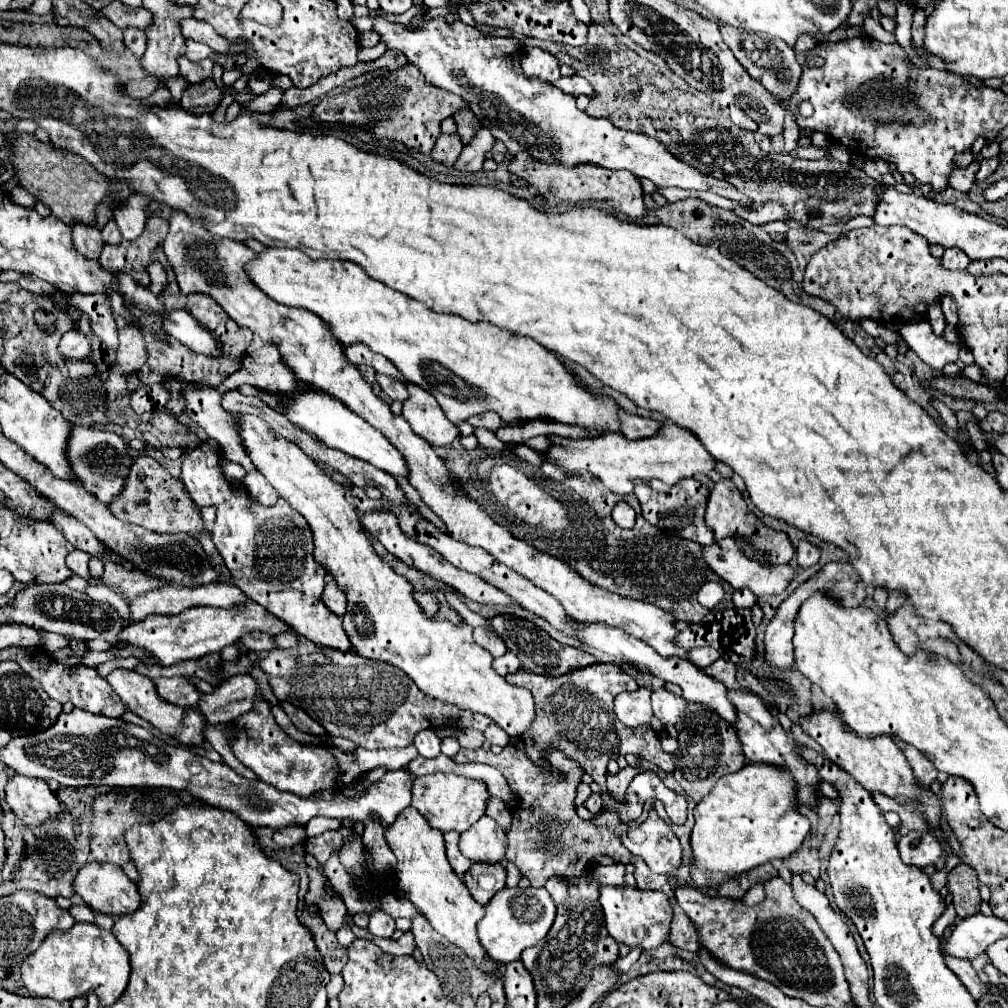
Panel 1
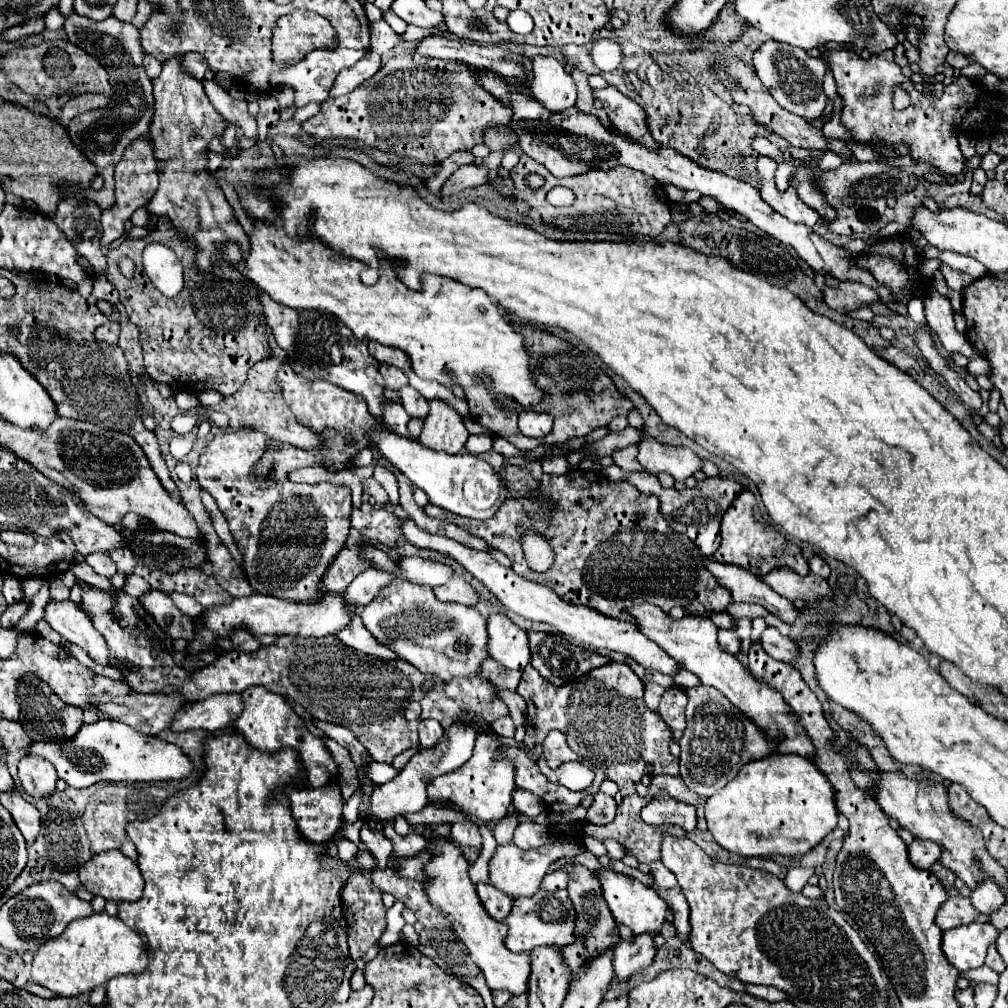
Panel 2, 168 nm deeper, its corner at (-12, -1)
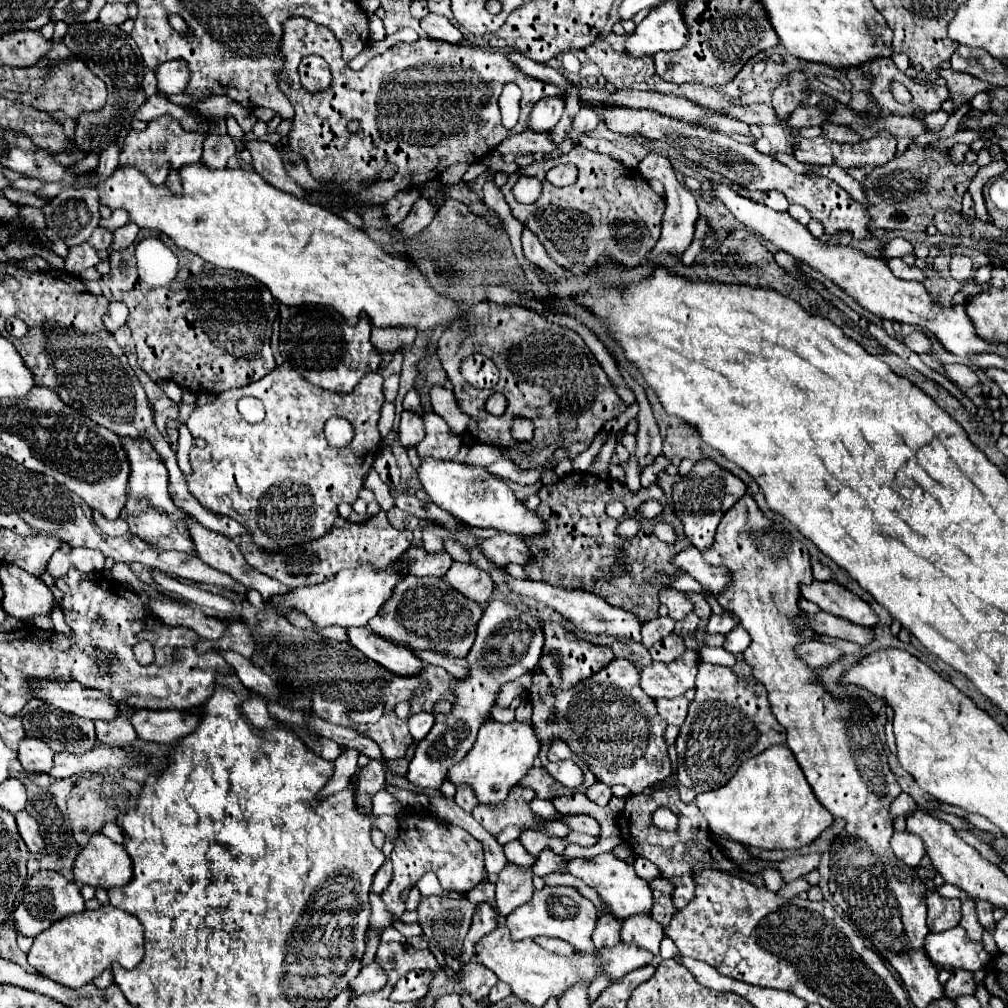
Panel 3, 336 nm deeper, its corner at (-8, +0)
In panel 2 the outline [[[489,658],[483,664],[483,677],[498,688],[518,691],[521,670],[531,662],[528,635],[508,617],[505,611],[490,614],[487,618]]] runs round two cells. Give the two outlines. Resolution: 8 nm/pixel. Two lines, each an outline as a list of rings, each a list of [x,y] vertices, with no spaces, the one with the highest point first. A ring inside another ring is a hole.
[[[505,611],[490,614],[487,618],[487,632],[489,640],[489,658],[496,660],[502,666],[521,671],[531,662],[528,635],[508,617]]]
[[[487,658],[483,664],[483,677],[498,688],[518,691],[521,671],[509,669],[492,658]]]

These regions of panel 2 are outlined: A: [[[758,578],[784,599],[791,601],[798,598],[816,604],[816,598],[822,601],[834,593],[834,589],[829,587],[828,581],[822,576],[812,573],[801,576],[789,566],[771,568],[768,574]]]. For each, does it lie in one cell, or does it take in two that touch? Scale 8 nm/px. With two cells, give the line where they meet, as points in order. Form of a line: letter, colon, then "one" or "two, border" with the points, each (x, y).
A: one

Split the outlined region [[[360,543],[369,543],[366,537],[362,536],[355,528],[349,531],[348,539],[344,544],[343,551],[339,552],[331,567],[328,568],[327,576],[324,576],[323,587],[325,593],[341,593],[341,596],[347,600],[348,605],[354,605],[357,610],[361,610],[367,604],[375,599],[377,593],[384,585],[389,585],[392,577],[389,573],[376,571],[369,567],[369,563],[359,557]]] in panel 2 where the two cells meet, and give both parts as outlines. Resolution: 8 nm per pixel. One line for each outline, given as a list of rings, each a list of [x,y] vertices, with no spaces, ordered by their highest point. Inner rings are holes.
[[[351,528],[343,551],[339,552],[331,567],[328,568],[327,576],[324,576],[325,593],[344,593],[345,588],[348,588],[358,574],[370,568],[369,563],[365,563],[365,560],[359,557],[360,543],[369,543],[369,540],[355,528]]]
[[[369,568],[358,574],[341,596],[347,600],[348,605],[354,605],[357,610],[361,610],[375,599],[384,585],[389,585],[391,579],[389,573]]]

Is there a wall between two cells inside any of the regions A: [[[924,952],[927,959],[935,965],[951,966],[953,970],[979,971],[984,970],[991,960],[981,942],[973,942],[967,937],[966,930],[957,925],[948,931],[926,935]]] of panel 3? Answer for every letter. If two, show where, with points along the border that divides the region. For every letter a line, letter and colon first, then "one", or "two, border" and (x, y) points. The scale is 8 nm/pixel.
A: one

